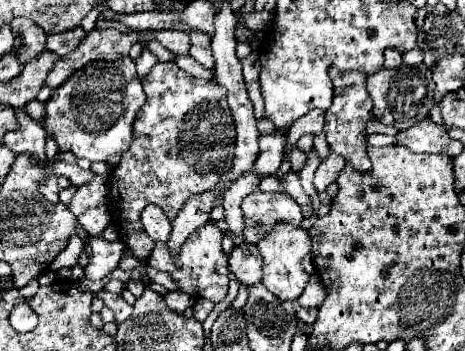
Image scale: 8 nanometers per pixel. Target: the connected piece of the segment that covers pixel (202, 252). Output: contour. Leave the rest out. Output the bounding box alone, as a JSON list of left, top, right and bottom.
[150,222,228,304]

